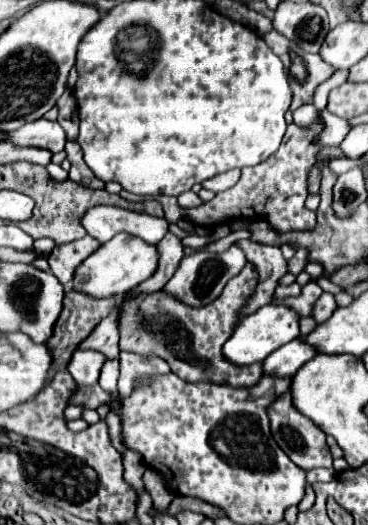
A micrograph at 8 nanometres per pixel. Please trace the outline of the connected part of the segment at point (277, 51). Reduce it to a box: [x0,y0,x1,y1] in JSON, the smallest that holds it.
[265,30,335,112]

